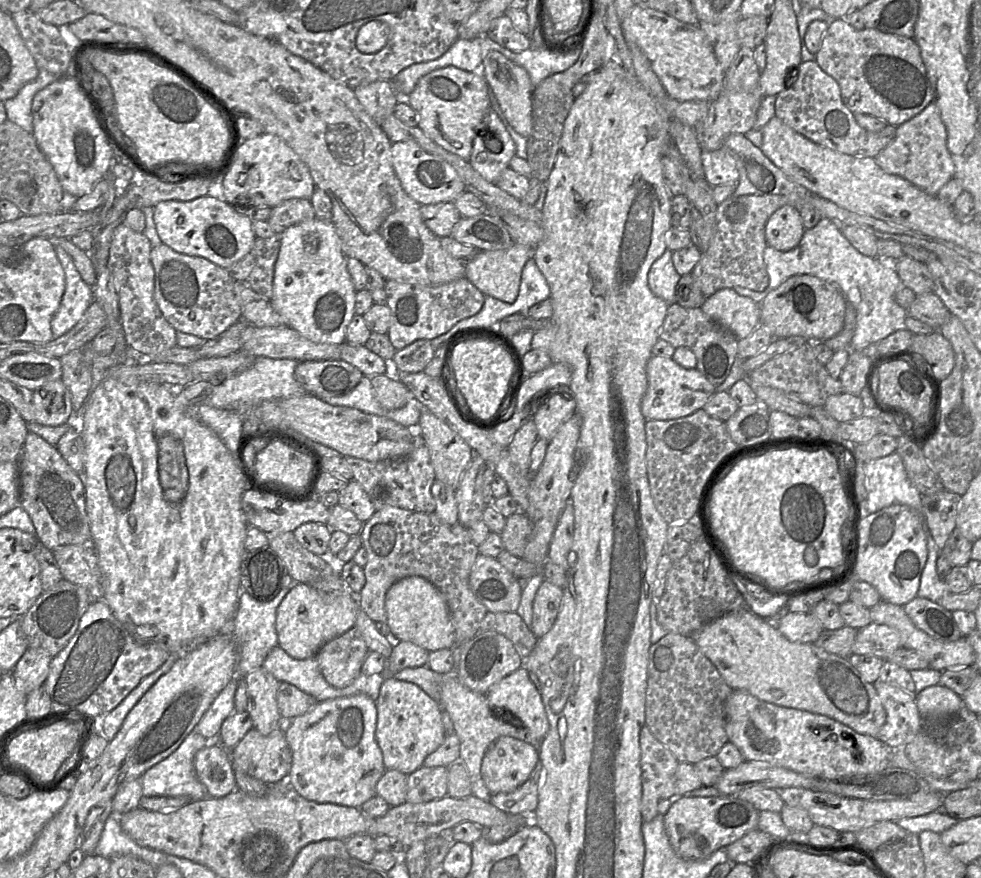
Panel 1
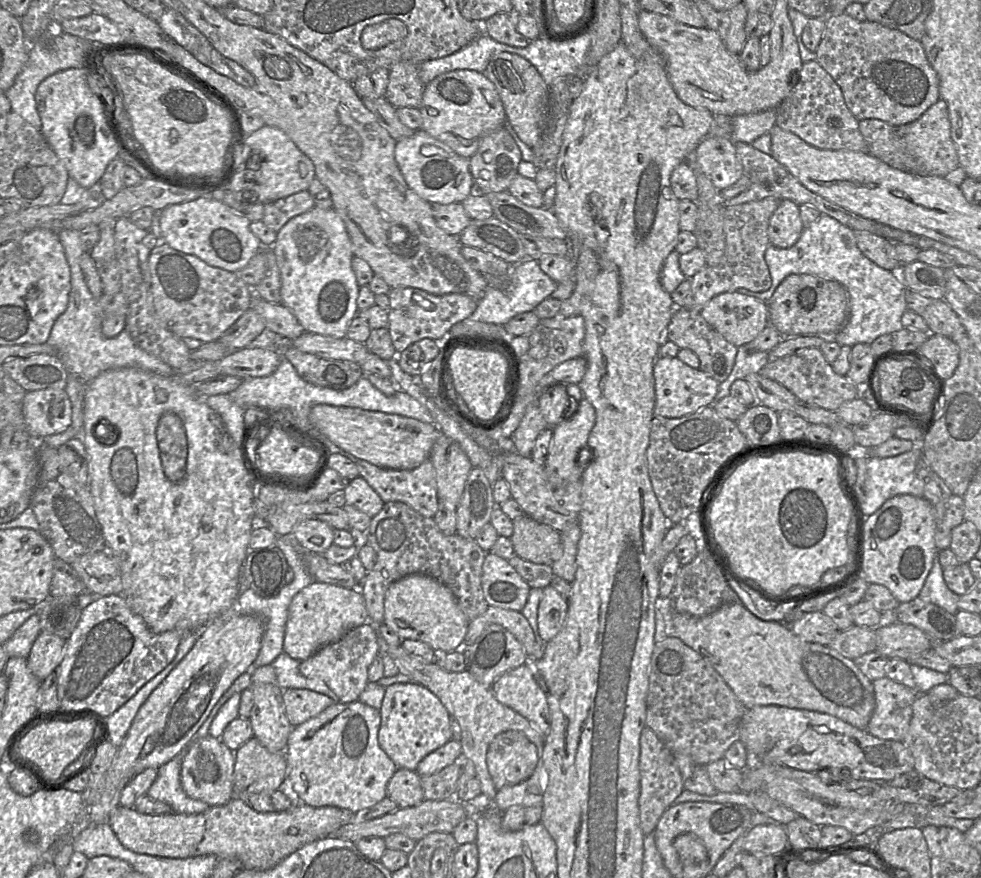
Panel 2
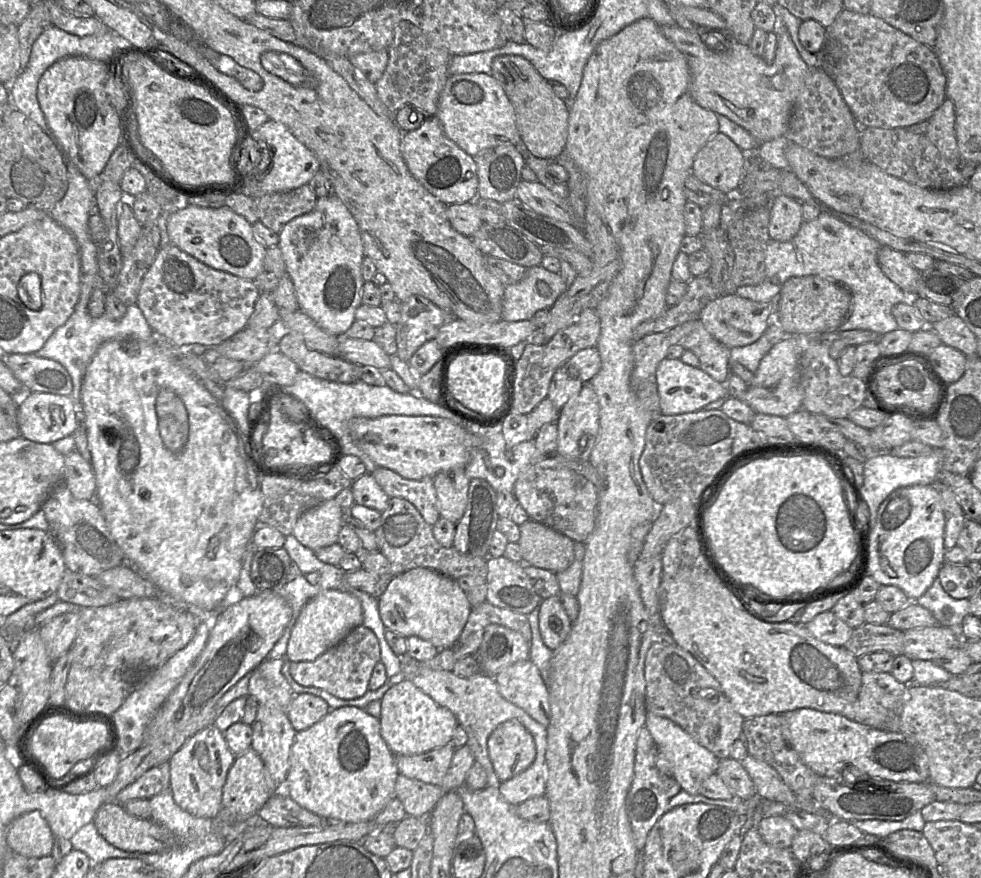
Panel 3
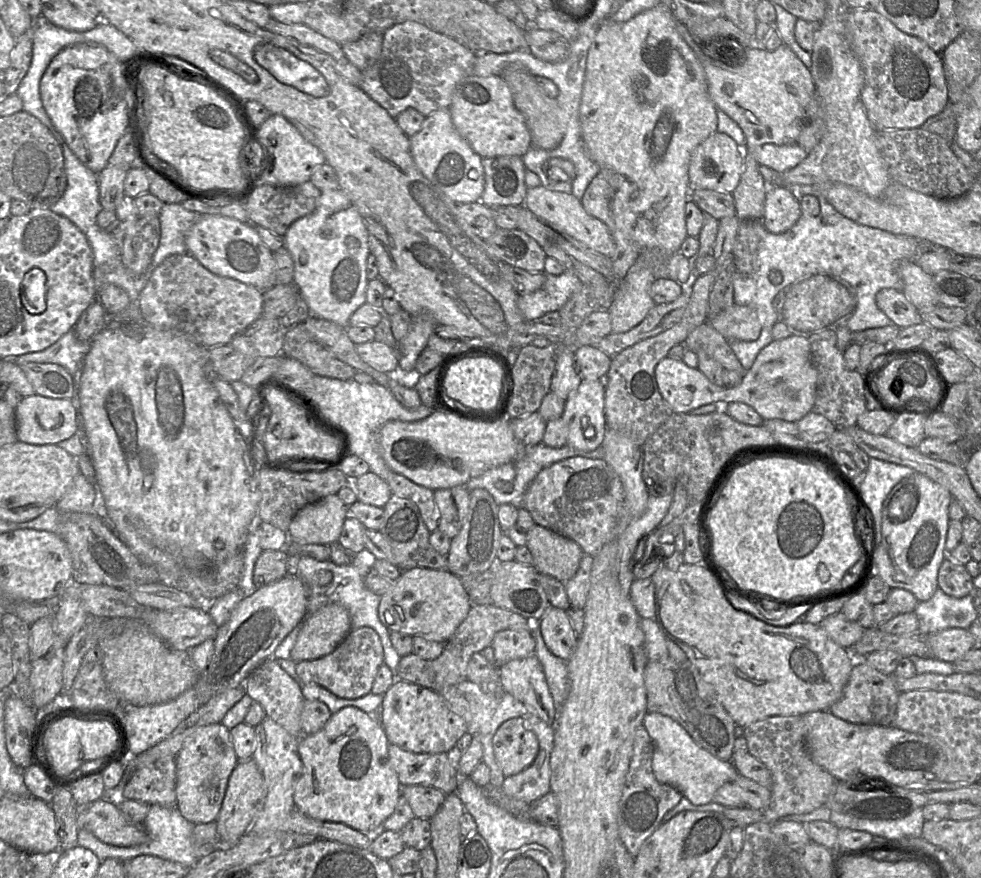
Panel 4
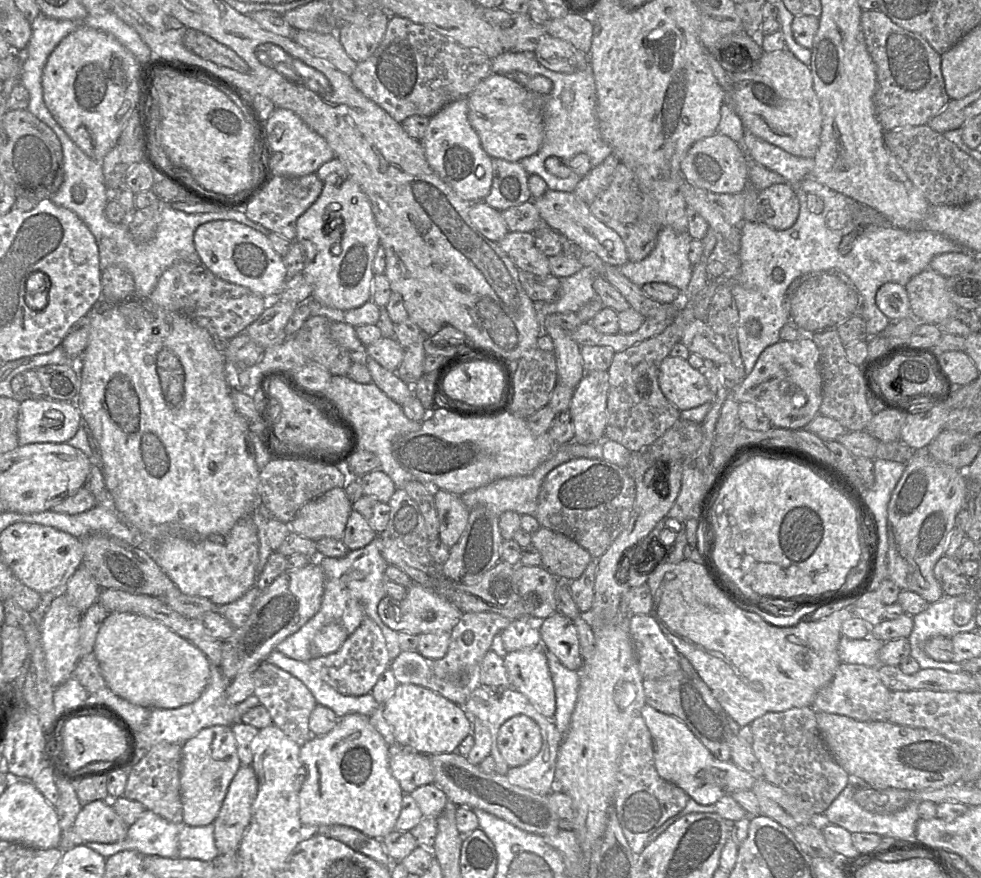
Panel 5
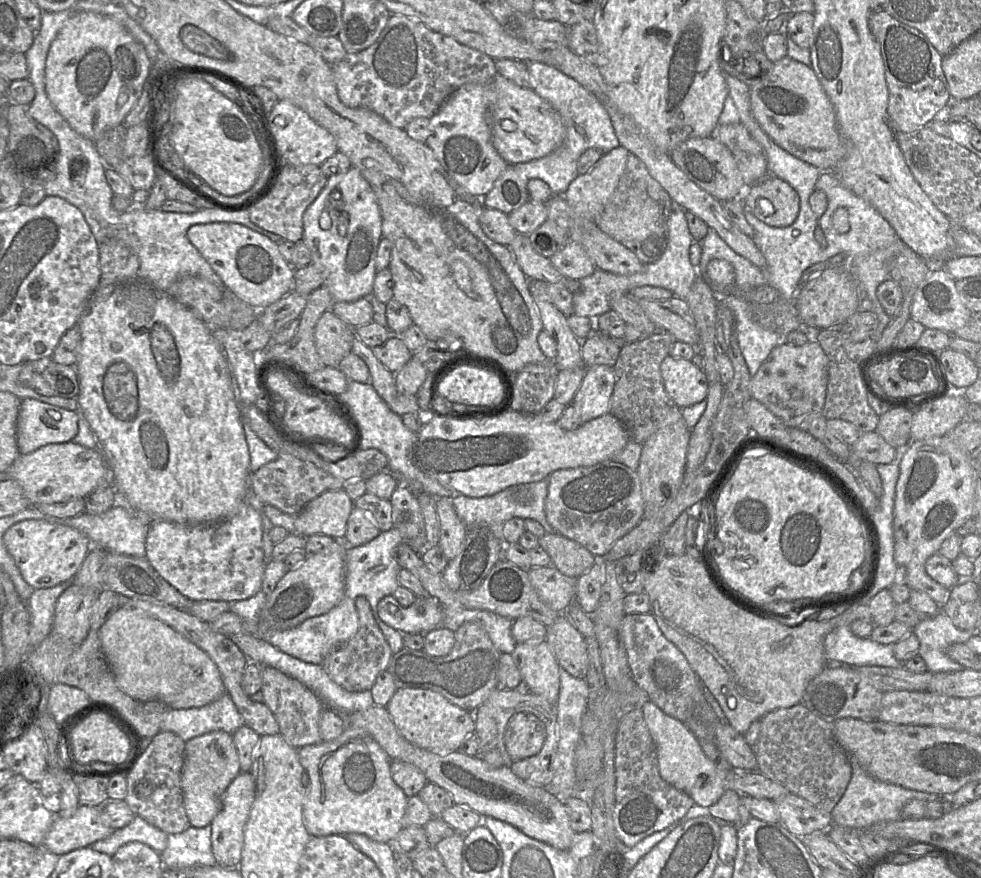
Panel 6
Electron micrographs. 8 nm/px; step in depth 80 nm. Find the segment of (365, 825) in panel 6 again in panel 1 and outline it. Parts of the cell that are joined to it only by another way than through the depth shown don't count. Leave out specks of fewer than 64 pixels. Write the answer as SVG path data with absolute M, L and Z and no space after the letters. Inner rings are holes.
M356 694L317 702L308 712L285 722L283 732L291 749L292 761L287 781L303 798L316 803L360 808L376 796L376 785L386 768L376 742L377 710L375 701L365 694Z

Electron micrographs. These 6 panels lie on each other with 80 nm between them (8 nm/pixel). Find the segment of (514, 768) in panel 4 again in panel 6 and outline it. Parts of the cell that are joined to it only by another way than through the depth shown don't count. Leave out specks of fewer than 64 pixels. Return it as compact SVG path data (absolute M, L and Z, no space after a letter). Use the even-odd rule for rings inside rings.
M529 712L510 718L504 733L504 744L512 762L538 754L546 738L544 723Z

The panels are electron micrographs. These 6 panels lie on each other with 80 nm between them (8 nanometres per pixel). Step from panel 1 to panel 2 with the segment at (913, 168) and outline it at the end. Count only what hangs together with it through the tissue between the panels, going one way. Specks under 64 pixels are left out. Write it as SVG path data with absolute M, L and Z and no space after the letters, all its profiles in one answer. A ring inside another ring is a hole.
M943 99L929 107L919 119L906 125L910 125L909 132L904 137L907 148L923 166L927 175L944 178L958 167L959 160L951 137L948 107Z

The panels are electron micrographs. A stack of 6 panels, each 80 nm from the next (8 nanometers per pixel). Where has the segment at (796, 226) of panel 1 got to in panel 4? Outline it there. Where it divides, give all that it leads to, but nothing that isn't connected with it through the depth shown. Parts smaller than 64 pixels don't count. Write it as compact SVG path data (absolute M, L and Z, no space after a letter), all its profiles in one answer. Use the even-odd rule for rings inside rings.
M769 187L762 217L767 232L783 234L789 231L798 222L801 214L800 199L788 187Z

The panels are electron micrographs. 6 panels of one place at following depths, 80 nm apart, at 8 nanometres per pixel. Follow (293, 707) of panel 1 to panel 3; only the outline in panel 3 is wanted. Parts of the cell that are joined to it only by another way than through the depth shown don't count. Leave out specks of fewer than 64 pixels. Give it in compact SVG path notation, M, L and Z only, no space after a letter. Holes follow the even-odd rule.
M308 693L294 694L287 716L296 732L308 729L324 718L330 707L322 698Z

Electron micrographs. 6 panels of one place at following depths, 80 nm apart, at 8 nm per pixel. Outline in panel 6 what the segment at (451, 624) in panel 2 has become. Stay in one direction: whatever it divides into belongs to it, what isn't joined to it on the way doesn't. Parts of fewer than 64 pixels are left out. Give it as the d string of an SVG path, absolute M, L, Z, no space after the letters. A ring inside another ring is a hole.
M387 595L378 602L377 609L383 622L403 634L439 629L443 618L441 604L429 595L417 597L408 607L402 606L393 595Z

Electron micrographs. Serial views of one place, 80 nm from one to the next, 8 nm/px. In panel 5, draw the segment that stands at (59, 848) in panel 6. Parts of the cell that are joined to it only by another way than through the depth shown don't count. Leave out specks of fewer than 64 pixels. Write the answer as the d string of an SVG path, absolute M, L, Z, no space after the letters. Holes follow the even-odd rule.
M96 800L82 805L73 825L66 831L61 831L59 847L63 850L88 842L115 843L127 836L128 825L117 815L110 800Z

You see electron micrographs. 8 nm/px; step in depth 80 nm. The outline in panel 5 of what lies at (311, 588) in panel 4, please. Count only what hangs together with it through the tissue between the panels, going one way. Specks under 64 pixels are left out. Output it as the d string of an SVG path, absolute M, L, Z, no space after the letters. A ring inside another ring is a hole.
M378 535L367 546L358 550L350 550L342 558L310 557L311 562L317 561L325 575L324 593L320 609L296 632L280 642L276 650L289 658L308 662L313 658L310 653L311 642L321 628L331 623L339 623L345 627L348 635L350 635L359 627L366 616L372 619L381 629L390 661L392 662L399 655L401 649L398 632L386 626L378 614L378 604L387 595L384 590L384 581L387 579L385 570L388 563L381 554L382 542L382 536Z

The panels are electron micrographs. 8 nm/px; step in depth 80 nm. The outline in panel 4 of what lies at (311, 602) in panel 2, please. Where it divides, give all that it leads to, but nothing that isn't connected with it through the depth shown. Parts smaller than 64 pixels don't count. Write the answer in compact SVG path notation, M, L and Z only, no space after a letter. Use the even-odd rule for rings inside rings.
M332 603L314 612L300 630L290 659L300 662L324 657L333 652L351 631L348 611Z

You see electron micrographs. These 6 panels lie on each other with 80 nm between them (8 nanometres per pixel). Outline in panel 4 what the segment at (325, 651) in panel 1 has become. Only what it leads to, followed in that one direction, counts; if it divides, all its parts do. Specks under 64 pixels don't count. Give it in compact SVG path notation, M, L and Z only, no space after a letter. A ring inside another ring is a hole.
M370 627L351 630L330 654L314 660L296 663L296 673L305 683L318 684L339 698L358 699L372 690L380 666L384 663L384 650L378 633Z

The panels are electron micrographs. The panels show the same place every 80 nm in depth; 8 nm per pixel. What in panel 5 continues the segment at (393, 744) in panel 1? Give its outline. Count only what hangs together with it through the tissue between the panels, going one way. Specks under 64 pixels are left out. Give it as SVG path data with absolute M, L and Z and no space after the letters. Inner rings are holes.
M398 684L391 697L382 705L382 713L391 727L397 745L424 755L453 753L472 734L472 719L457 704L422 686Z

